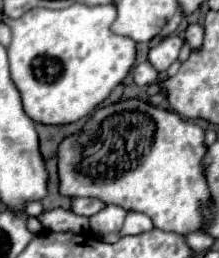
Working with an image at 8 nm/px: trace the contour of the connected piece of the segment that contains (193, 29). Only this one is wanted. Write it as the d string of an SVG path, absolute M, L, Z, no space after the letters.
M189 25L187 27L187 39L191 43L191 47L201 47L201 41L203 41L203 27L201 25Z

